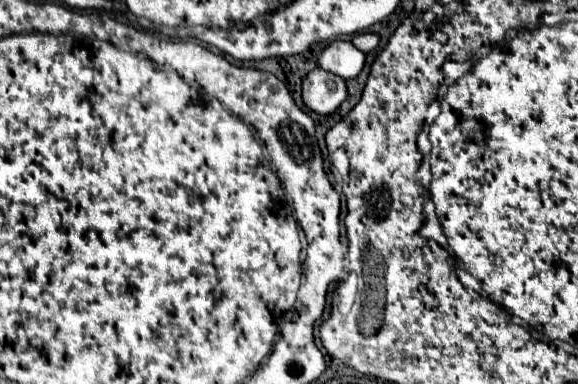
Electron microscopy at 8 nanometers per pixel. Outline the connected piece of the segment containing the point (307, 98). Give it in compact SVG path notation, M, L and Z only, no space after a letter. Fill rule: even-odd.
M323 68L311 70L303 80L303 102L319 114L333 114L347 100L347 84Z

